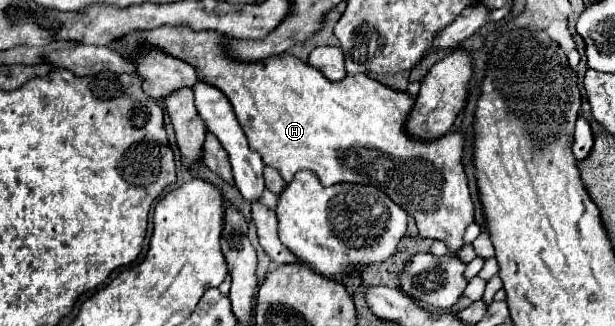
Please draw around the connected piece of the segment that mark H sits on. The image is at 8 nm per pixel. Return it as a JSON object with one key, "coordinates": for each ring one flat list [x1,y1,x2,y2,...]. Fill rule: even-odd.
{"coordinates":[[158,27,152,31,134,31,122,37,120,43,148,43,162,51,176,55,190,63,200,81,212,83,230,99,238,123,242,125,252,151,258,151,268,167,280,171,284,187,292,181,296,171,308,169,318,175,324,187,334,183,362,183,384,191,396,205,416,219,422,237,442,239,450,251,456,253,464,241,464,229,474,221,474,201,464,173,464,131,456,129,438,139,416,139,406,131,408,115,416,103,416,97,408,91,392,89,368,75,346,75,342,81,326,79,318,69,302,63,292,55,276,55,262,59,260,63,240,63,230,59,222,49,222,37,214,31,190,31,188,27]]}

